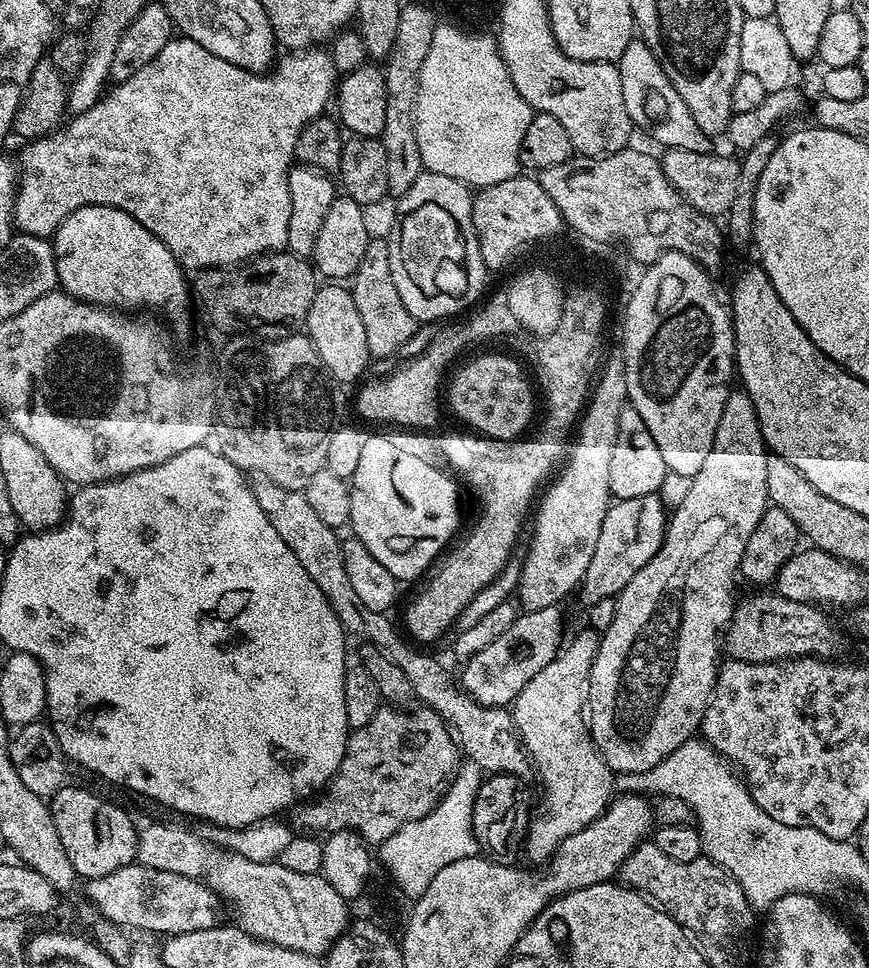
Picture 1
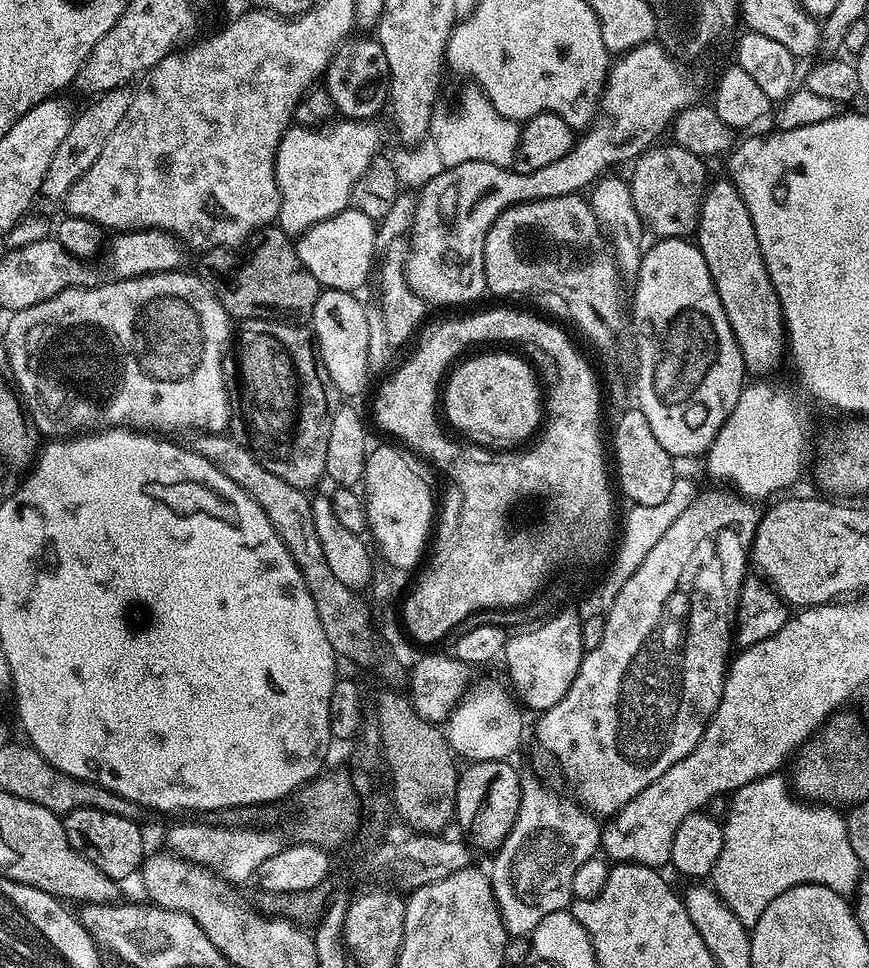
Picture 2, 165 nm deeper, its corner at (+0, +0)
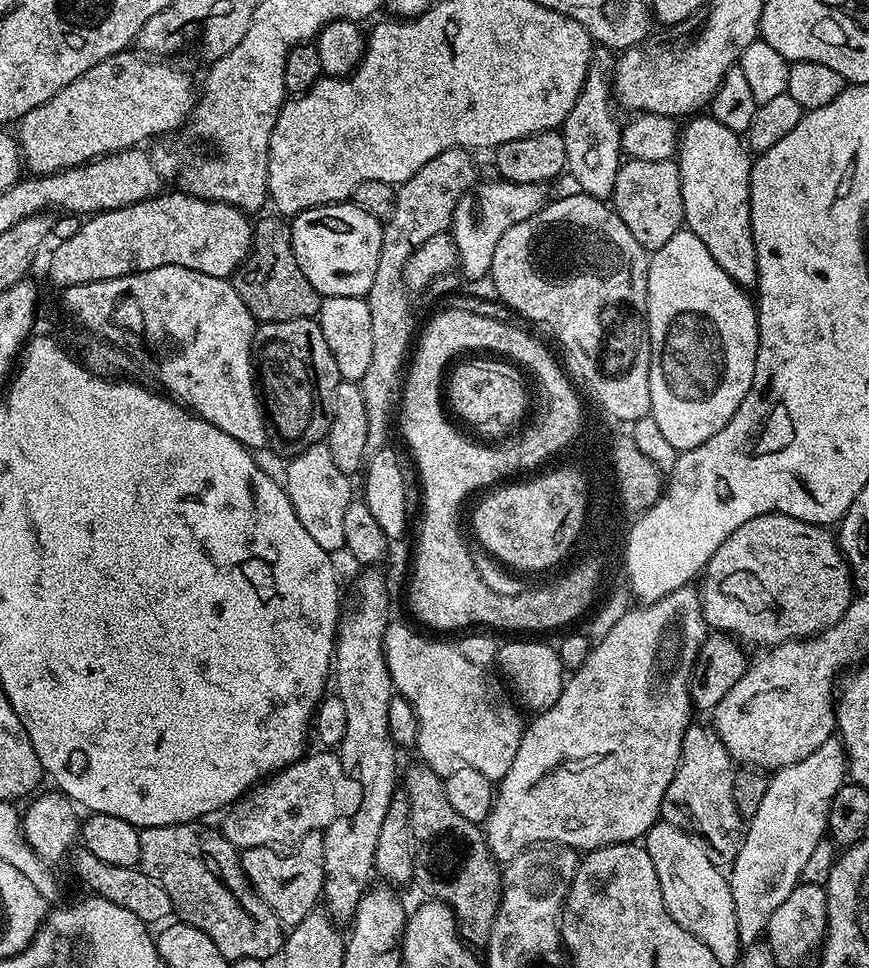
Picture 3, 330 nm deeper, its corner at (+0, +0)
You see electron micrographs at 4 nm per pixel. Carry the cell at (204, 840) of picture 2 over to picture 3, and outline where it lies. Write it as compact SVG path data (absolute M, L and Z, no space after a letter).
M317 751L313 756L301 756L284 771L275 773L253 794L245 795L223 813L222 831L233 846L238 850L291 850L302 842L302 838L306 838L306 834L323 832L330 822L358 810L358 805L362 803L362 786L358 786L356 779L348 775L335 751Z

